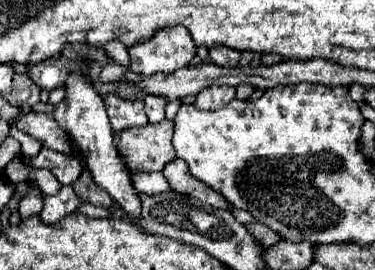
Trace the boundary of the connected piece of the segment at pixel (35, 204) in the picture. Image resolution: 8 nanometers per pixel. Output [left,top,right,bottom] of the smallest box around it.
[18,183,44,219]

